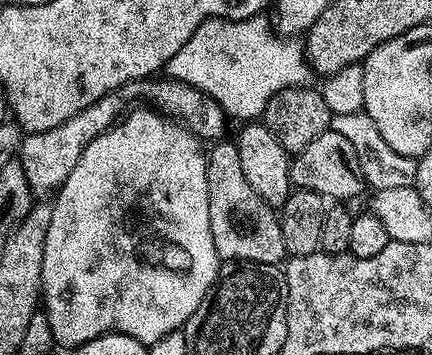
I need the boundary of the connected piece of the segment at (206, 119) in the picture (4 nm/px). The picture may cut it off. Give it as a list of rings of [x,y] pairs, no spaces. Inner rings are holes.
[[[148,78],[129,82],[118,92],[110,92],[105,94],[105,98],[97,98],[97,102],[93,102],[93,106],[85,106],[85,110],[81,110],[81,114],[73,114],[73,118],[53,126],[53,130],[24,135],[17,159],[25,170],[25,178],[29,182],[32,193],[36,197],[43,198],[46,197],[43,196],[46,192],[51,194],[61,187],[65,178],[69,178],[73,166],[77,166],[85,146],[89,146],[89,142],[93,142],[93,138],[97,138],[101,133],[107,131],[124,115],[125,109],[128,107],[127,100],[142,102],[144,105],[162,112],[164,116],[189,129],[194,136],[199,137],[200,141],[218,142],[224,139],[226,132],[223,131],[226,130],[227,124],[229,125],[229,117],[217,101],[209,98],[209,94],[180,80],[159,79]]]

